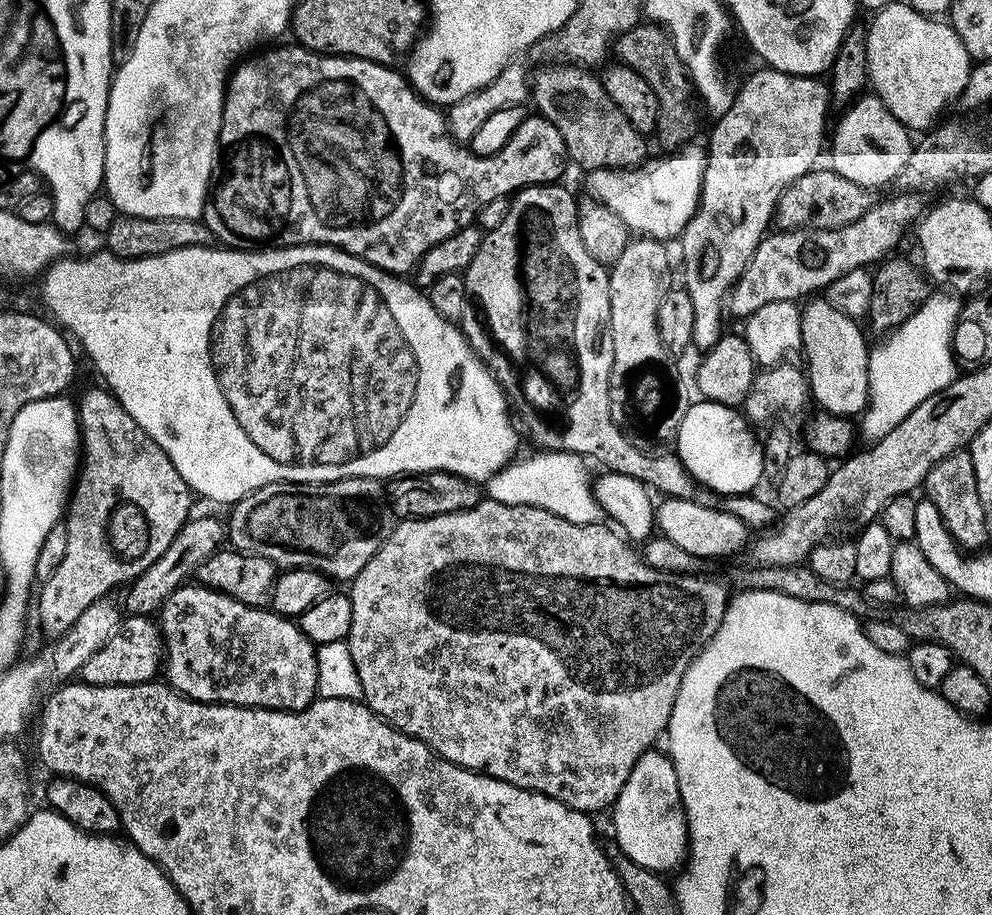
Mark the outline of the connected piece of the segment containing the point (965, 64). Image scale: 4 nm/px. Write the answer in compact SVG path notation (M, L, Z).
M893 2L890 6L879 9L873 16L876 17L873 18L872 25L869 23L866 28L866 54L871 91L886 106L890 115L898 118L898 122L902 122L905 128L931 129L941 119L940 111L951 100L952 103L959 101L962 90L968 85L968 76L972 73L974 64L966 46L962 46L951 23L916 12L908 2Z

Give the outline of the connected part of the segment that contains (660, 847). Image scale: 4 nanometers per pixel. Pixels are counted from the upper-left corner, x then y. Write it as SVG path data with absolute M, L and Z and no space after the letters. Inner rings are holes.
M646 751L634 762L634 770L630 770L630 778L626 778L610 815L619 855L651 872L669 874L675 873L688 855L688 819L672 757L667 751L656 751Z

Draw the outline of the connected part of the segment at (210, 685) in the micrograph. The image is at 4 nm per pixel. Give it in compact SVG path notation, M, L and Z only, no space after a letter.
M185 582L179 588L173 590L164 601L164 607L158 613L160 632L164 635L164 662L162 665L162 676L168 687L176 692L181 692L192 700L203 704L237 704L243 708L272 708L276 712L301 712L303 708L309 708L313 700L317 699L318 693L318 662L316 661L317 645L301 630L295 619L280 616L267 607L251 608L234 598L230 598L225 592L219 592L208 588L205 584Z

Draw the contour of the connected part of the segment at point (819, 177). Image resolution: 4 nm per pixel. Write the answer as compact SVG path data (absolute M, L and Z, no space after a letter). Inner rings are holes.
M817 166L811 172L802 174L802 178L795 180L780 195L774 220L784 230L850 226L850 222L858 222L862 214L870 211L874 203L872 196L874 196L873 189L858 186L856 182L850 182L850 178L842 178L842 174L833 172L831 167Z

